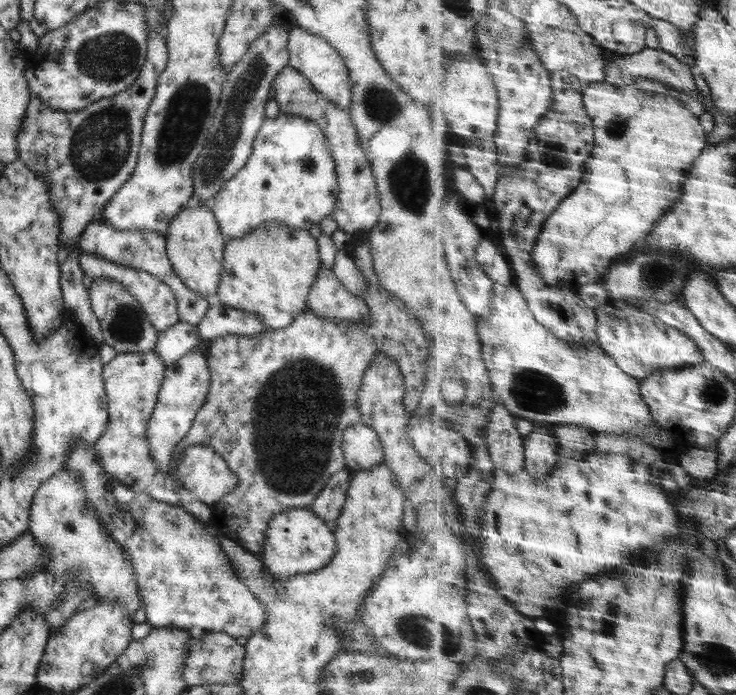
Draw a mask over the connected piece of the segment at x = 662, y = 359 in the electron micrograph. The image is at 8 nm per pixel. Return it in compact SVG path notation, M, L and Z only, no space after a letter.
M606 304L596 309L600 327L598 335L602 347L616 362L636 378L643 380L660 370L676 369L701 365L706 356L698 343L687 333L669 326L650 312L638 309L634 304Z

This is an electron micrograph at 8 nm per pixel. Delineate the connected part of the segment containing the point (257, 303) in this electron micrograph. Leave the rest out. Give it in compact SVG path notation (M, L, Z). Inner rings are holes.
M264 221L244 237L228 239L224 246L222 271L215 293L215 300L222 306L246 310L271 330L286 328L304 312L310 288L321 266L317 238L312 236L309 229Z

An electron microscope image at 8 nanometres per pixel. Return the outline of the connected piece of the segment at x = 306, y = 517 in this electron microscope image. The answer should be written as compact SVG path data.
M290 508L270 519L266 542L262 543L262 555L258 558L264 568L278 580L287 580L294 575L312 573L326 564L336 553L336 538L333 529L310 508Z

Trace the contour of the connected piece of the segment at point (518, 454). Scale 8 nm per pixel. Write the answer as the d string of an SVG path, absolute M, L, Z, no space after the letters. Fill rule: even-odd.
M496 395L496 405L486 426L486 438L495 466L513 475L526 471L526 437L516 425L517 416Z

